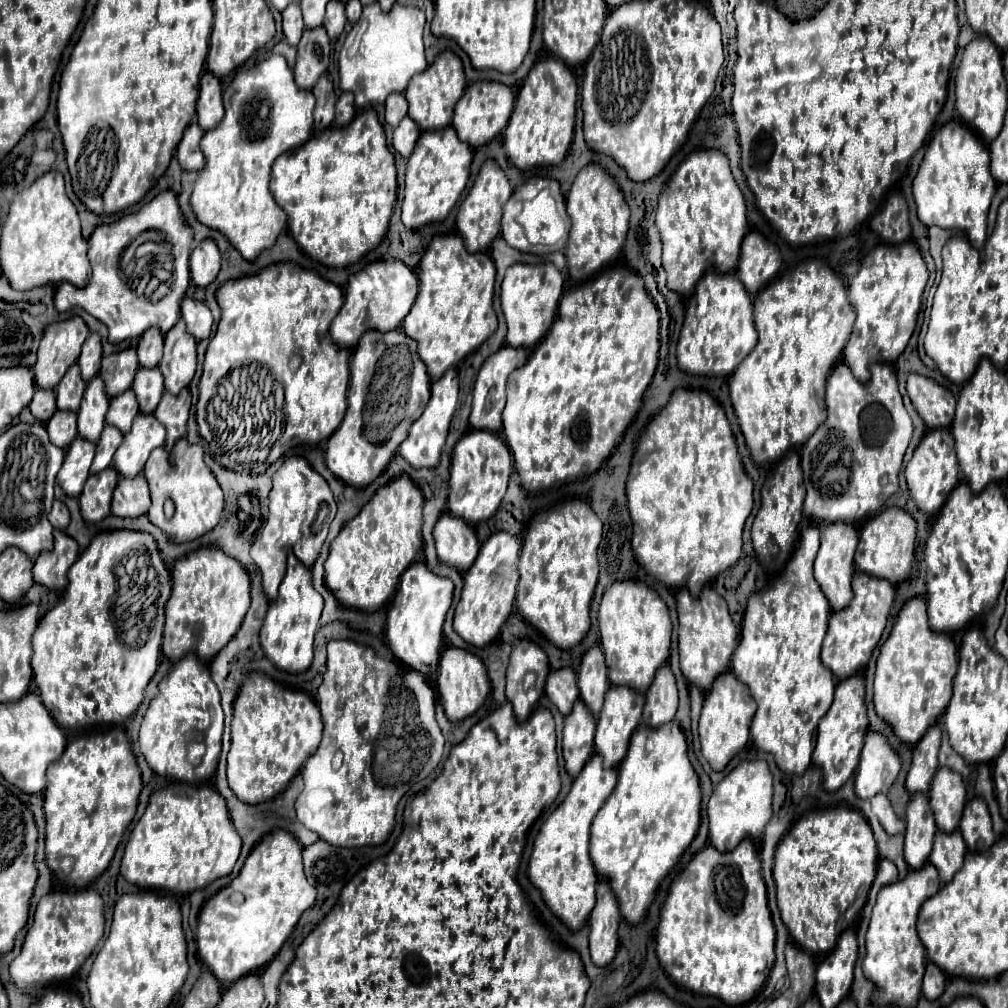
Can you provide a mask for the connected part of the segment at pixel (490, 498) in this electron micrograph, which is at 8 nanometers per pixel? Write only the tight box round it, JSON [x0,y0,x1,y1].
[447,431,511,525]

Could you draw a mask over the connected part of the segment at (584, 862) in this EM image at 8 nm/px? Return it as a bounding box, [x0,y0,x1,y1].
[527,755,617,931]

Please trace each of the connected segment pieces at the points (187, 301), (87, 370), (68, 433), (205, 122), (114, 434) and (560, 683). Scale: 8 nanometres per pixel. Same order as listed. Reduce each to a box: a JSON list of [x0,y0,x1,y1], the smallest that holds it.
[[181,293,211,341],[77,333,101,381],[45,411,77,449],[197,73,223,131],[91,425,123,473],[545,669,579,715]]

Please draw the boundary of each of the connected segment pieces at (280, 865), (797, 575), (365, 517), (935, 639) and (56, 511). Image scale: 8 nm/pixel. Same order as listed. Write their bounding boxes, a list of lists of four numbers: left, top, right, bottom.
[[197,829,317,985],[731,527,835,775],[325,477,425,613],[875,599,957,745],[49,501,71,531]]

